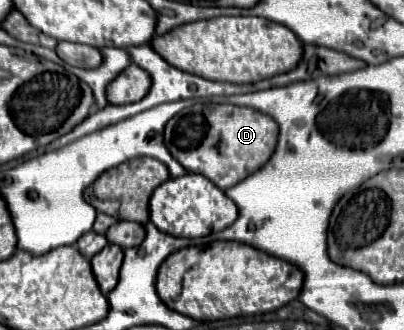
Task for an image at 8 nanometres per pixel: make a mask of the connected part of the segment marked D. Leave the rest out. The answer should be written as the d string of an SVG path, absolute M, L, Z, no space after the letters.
M195 104L181 110L165 126L165 146L173 152L187 172L197 172L221 190L229 190L255 170L259 170L275 152L279 136L277 122L253 108L231 104Z

